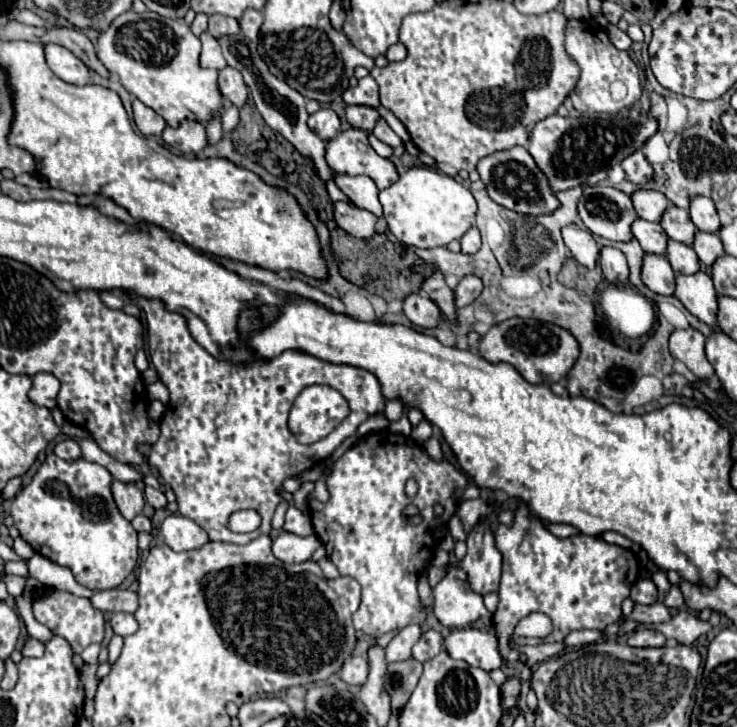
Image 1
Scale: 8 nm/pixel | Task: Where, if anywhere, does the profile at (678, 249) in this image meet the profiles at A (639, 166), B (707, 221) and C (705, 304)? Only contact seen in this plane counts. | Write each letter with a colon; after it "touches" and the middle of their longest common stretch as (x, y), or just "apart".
A: apart
B: apart
C: touches (686, 273)

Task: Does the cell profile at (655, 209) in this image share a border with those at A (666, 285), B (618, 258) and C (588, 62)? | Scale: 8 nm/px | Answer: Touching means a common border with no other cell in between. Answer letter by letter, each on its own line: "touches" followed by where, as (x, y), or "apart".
A: apart
B: apart
C: apart

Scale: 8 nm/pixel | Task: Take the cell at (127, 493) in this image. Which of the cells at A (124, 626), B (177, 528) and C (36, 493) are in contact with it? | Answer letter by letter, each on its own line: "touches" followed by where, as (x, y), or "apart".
A: apart
B: apart
C: touches (115, 503)

